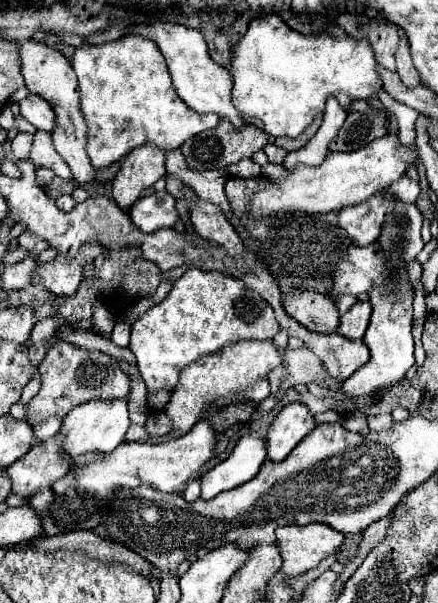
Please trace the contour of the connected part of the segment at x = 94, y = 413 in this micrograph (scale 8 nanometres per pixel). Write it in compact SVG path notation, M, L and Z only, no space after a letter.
M112 399L112 401L88 401L84 405L76 405L64 419L60 427L60 435L64 437L64 453L68 457L78 457L88 451L112 453L122 441L128 431L128 407L126 399Z

